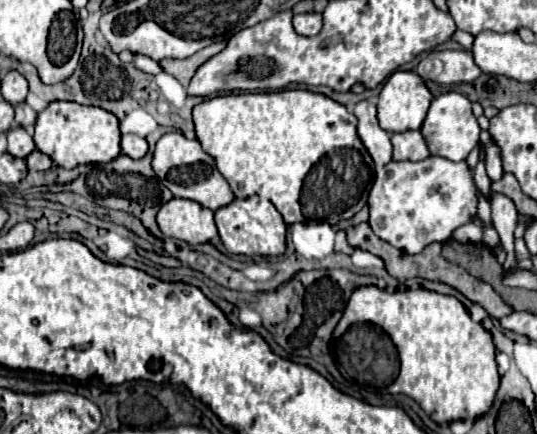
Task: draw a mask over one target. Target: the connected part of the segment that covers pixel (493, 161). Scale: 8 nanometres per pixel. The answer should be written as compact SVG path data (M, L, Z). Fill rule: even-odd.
M481 131L481 143L485 143L485 149L487 149L487 159L485 159L485 163L487 163L487 175L489 175L491 181L497 181L503 175L501 157L497 155L497 147L491 141L491 137L489 137L487 131Z

